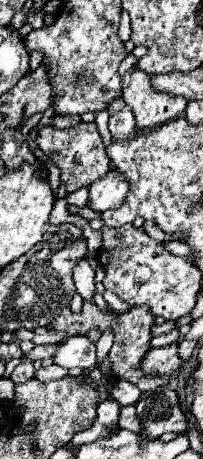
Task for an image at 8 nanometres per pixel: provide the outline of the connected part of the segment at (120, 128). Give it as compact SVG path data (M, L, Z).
M124 105L118 113L112 113L108 119L108 129L112 137L132 137L132 133L136 133L132 109Z

